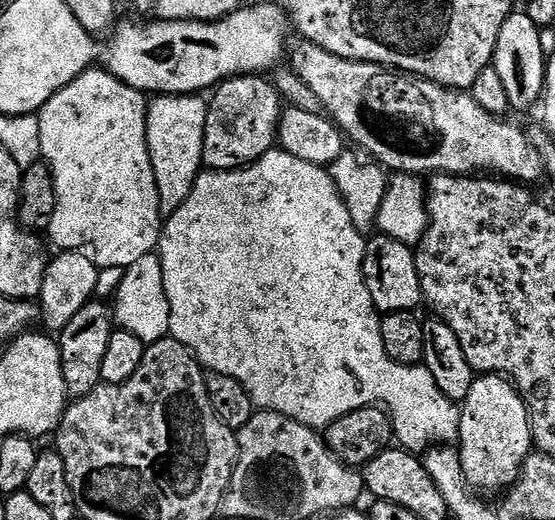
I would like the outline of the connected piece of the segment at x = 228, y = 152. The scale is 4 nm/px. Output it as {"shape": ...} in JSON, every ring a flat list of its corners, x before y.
{"shape":[[260,74,237,75,234,79,226,79,216,88,214,99,208,100,209,112,203,137,202,164,211,171,234,171,236,167,248,167,256,159,261,159,269,151,274,150,277,143,277,129,283,114,281,95]]}

